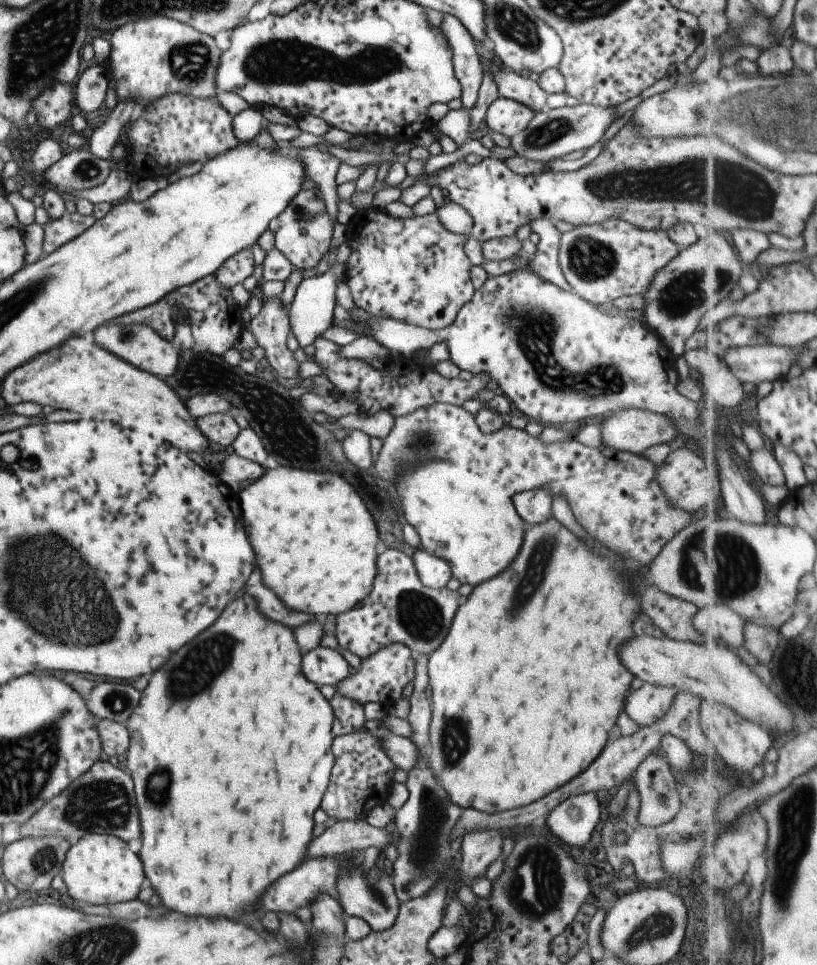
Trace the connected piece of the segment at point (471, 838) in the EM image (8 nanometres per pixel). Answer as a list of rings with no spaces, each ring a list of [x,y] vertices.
[[[473,830],[459,840],[461,860],[456,868],[461,872],[463,882],[481,876],[489,862],[493,862],[501,852],[501,834],[497,830]]]

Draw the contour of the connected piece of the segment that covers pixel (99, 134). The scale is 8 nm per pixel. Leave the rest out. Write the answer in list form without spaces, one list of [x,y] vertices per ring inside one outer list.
[[[119,100],[103,124],[89,134],[89,152],[98,158],[111,160],[112,148],[119,143],[121,130],[125,129],[135,102]]]

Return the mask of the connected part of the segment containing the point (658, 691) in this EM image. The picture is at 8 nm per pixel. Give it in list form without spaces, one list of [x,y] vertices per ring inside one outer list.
[[[644,683],[637,690],[627,694],[623,710],[634,724],[639,727],[649,726],[667,712],[677,692],[673,686]]]

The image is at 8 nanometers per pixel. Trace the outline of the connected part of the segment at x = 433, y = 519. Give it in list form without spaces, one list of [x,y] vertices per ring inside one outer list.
[[[431,460],[429,464],[413,464],[411,468],[405,466],[405,470],[399,472],[397,480],[397,484],[401,484],[401,488],[395,491],[401,502],[401,522],[404,521],[416,529],[422,550],[445,560],[451,570],[451,577],[461,585],[475,586],[485,578],[499,574],[519,552],[526,525],[517,515],[515,508],[513,509],[512,501],[503,492],[495,494],[493,490],[483,488],[460,461],[452,463],[447,460]]]

